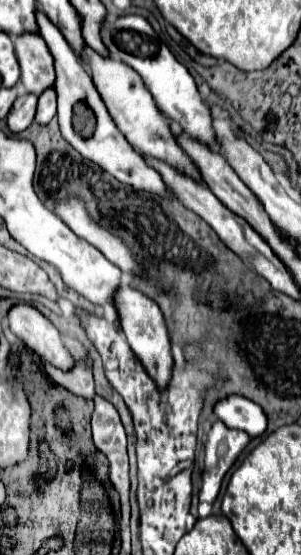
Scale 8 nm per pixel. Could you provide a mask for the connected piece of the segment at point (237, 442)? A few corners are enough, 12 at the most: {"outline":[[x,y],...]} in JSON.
{"outline":[[216,421],[208,433],[200,501],[214,503],[250,437]]}

